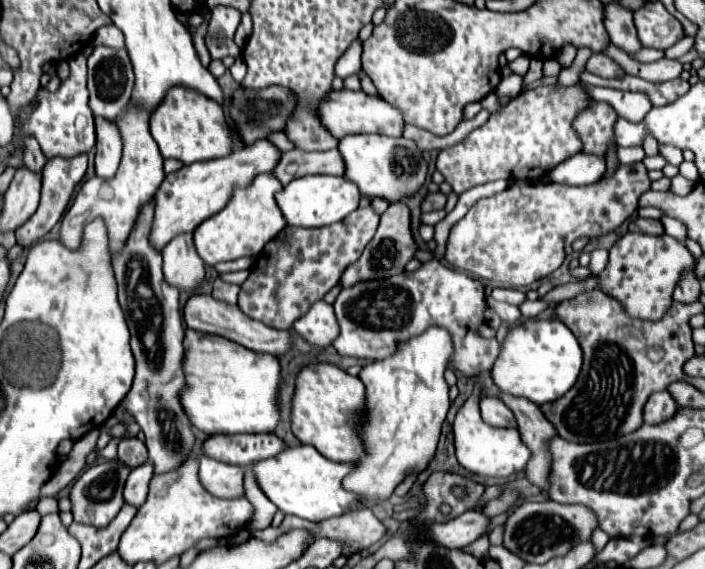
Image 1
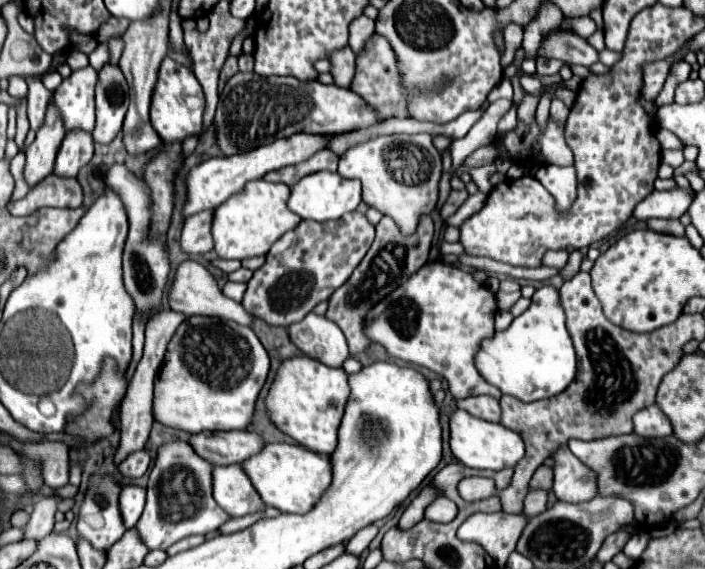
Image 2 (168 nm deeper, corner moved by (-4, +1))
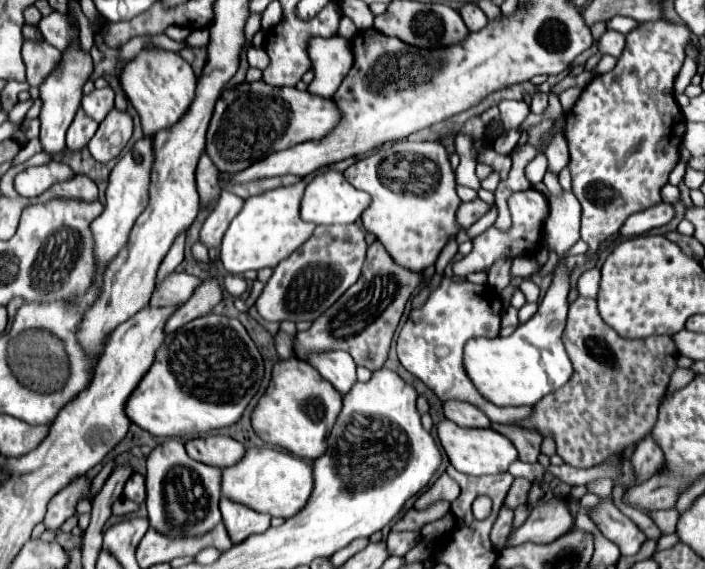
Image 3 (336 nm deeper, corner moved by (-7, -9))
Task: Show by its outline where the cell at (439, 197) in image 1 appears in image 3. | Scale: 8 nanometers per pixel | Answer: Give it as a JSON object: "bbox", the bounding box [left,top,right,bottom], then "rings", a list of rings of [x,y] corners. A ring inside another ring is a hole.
{"bbox":[457,199,491,229],"rings":[[[475,199],[475,201],[471,201],[471,203],[463,203],[463,205],[459,207],[459,211],[457,211],[457,223],[459,223],[463,229],[467,229],[467,227],[471,227],[481,215],[485,215],[489,209],[491,209],[491,205],[485,203],[485,201],[481,201],[481,199]]]}

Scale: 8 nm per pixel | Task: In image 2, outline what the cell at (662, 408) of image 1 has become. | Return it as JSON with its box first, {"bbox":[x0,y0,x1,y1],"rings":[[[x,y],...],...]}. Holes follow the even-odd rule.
{"bbox":[634,403,672,437],"rings":[[[654,403],[634,415],[634,433],[642,433],[644,437],[664,437],[672,433],[672,423],[658,403]]]}

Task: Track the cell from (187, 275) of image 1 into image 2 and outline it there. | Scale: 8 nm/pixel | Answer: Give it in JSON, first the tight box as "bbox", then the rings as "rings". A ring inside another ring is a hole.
{"bbox":[180,213,212,255],"rings":[[[196,213],[194,217],[188,217],[182,227],[180,237],[180,249],[188,255],[196,253],[208,253],[212,249],[212,237],[210,237],[210,213]]]}

